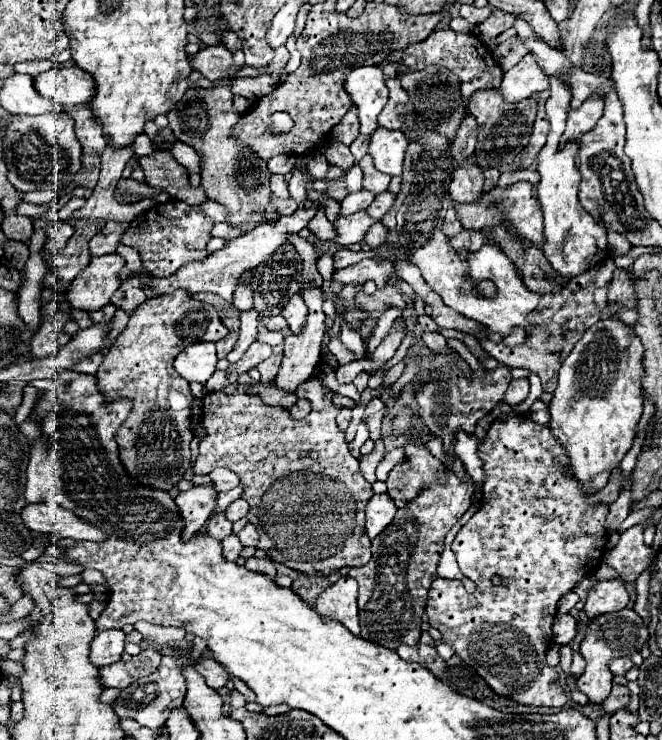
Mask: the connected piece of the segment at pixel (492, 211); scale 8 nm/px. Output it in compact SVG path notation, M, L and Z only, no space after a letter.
M519 181L509 187L493 187L491 191L483 193L473 203L455 203L455 211L461 219L465 229L487 229L487 227L511 227L521 239L531 241L535 247L543 247L545 233L543 233L543 209L537 197L537 189L529 181Z

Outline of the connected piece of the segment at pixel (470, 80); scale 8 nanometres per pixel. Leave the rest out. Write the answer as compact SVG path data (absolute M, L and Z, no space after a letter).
M449 27L433 31L425 41L419 41L415 45L409 45L401 57L401 67L399 71L407 71L407 69L423 69L425 65L443 65L447 69L451 69L453 73L459 75L461 81L461 89L463 89L463 99L467 99L471 93L485 89L485 87L499 87L503 71L497 65L493 53L489 53L485 49L485 45L479 41L479 37L475 37L473 33L455 33Z

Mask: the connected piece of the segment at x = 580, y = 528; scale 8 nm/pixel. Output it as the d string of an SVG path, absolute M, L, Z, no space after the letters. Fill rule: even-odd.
M509 415L505 419L495 419L487 431L487 435L479 441L479 447L477 447L477 455L479 459L483 461L483 471L485 471L485 483L481 487L483 491L483 499L481 499L481 507L479 511L459 529L455 541L451 543L451 551L455 553L457 557L457 563L459 563L459 569L463 573L463 579L461 581L455 581L455 579L435 579L431 589L429 589L429 599L427 599L427 617L429 617L429 625L439 629L443 633L443 643L451 645L455 649L455 653L467 663L471 665L481 677L485 677L487 685L499 693L499 695L507 695L511 699L515 699L517 703L525 703L525 705L545 705L545 707L563 707L567 703L567 695L563 691L563 687L559 685L559 675L555 669L551 669L547 663L545 663L545 651L547 647L553 643L553 633L551 633L551 625L553 625L553 619L555 619L555 613L557 613L557 601L569 593L585 575L591 575L591 571L601 563L599 559L603 559L603 553L605 553L605 543L607 543L607 531L605 531L605 519L607 519L607 513L609 513L609 505L619 497L619 491L625 483L623 479L623 473L621 473L621 467L619 469L613 469L611 471L611 477L607 481L607 485L597 491L597 493L587 493L581 485L581 481L571 473L569 469L569 457L567 457L567 451L565 447L557 441L557 437L551 433L551 427L549 425L539 425L535 421L531 421L529 417L525 415ZM601 501L603 505L601 507L595 507L595 503ZM493 575L503 575L505 577L505 585L503 587L495 587L491 583L491 577Z

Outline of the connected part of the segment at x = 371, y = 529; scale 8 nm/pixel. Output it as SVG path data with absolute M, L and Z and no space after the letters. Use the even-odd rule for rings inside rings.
M375 493L365 507L365 513L367 513L365 531L373 539L393 521L397 507L395 507L393 499L389 497L389 493Z

